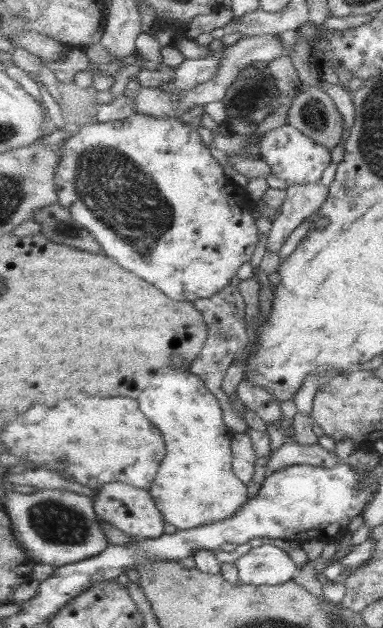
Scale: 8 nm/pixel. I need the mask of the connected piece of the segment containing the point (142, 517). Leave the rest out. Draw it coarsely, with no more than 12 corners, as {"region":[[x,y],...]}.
{"region":[[112,482],[93,497],[100,519],[137,538],[166,520],[149,489]]}

